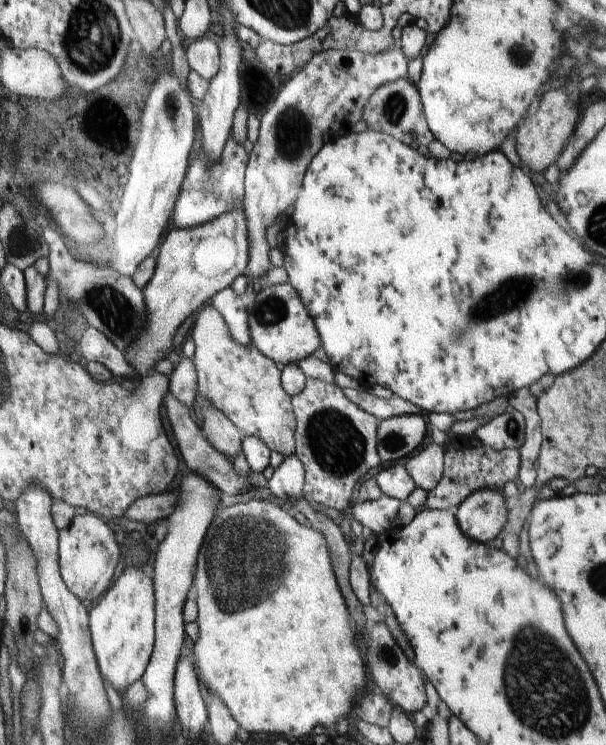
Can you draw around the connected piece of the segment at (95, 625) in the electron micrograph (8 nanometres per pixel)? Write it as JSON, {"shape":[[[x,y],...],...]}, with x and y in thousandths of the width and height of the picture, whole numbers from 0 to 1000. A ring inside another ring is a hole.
{"shape":[[[213,760],[205,764],[188,787],[175,793],[168,805],[147,823],[147,844],[153,874],[160,893],[168,906],[198,932],[208,929],[224,913],[231,913],[244,894],[256,863],[256,792],[248,765],[229,760]]]}

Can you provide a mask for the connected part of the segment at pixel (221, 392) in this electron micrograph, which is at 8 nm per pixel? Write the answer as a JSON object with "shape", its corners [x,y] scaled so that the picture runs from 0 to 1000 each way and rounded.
{"shape":[[[343,409],[328,419],[312,447],[320,456],[318,487],[328,530],[363,550],[403,585],[422,587],[469,613],[487,609],[488,560],[480,532],[465,521],[455,487],[419,463],[394,463],[380,448],[366,423]]]}

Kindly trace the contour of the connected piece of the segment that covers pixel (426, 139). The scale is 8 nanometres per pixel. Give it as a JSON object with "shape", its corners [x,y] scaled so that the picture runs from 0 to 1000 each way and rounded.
{"shape":[[[673,105],[630,111],[599,142],[596,160],[604,164],[607,176],[635,177],[673,196],[690,196],[690,201],[701,201],[718,188],[706,172],[688,115]]]}

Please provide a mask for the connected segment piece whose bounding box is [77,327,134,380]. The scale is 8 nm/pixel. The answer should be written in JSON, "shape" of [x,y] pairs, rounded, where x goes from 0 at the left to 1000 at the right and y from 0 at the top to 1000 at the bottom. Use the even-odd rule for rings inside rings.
{"shape":[[[145,439],[139,444],[127,470],[142,483],[170,489],[190,509],[201,510],[208,505],[221,505],[221,495],[206,482],[206,475],[155,439]]]}

